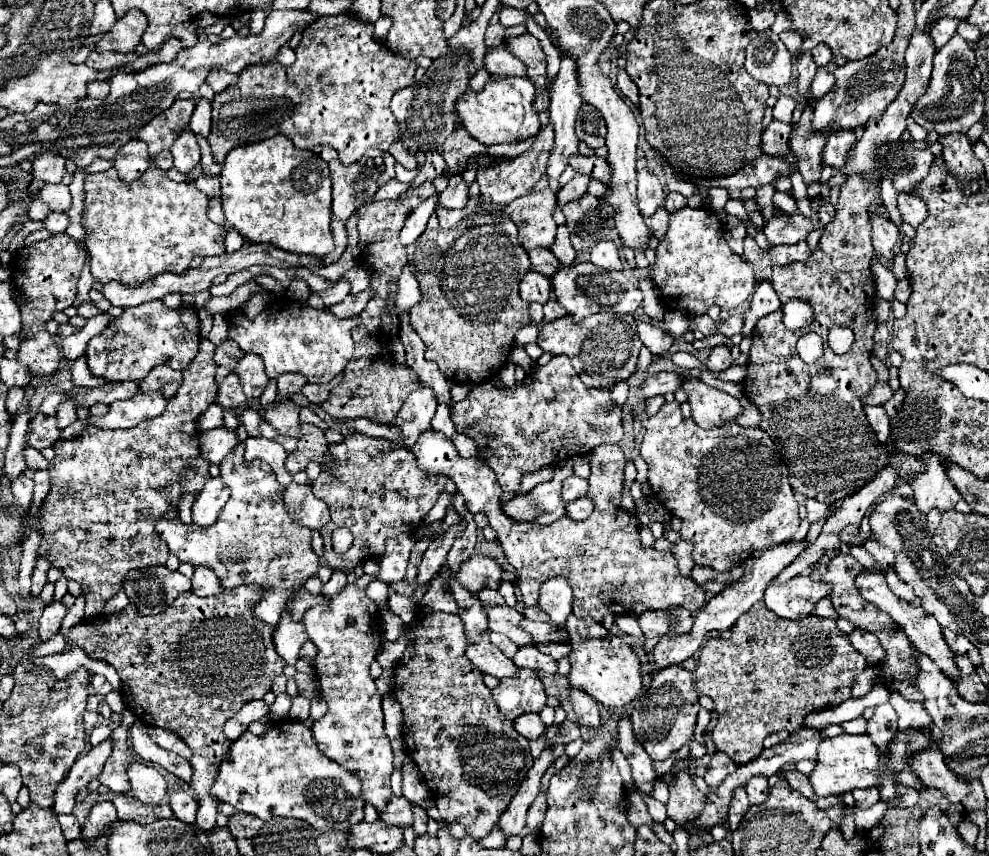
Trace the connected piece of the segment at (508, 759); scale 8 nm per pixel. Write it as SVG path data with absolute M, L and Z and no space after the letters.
M418 612L416 616L418 618L410 624L414 626L412 638L406 644L404 656L394 666L392 686L392 696L402 706L404 714L406 752L422 772L424 782L434 780L434 800L440 816L446 822L460 822L474 840L480 840L496 826L500 814L506 810L520 782L526 778L526 772L532 768L534 758L530 754L528 740L500 714L480 670L476 670L476 666L472 666L466 658L464 652L468 642L460 616L446 612Z

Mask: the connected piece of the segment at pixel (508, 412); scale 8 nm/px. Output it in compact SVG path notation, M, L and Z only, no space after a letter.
M552 356L552 360L550 360L546 366L538 366L538 370L532 372L532 374L528 374L528 376L524 378L524 382L522 382L520 386L516 386L516 388L502 388L502 390L500 390L500 388L494 386L494 380L486 380L486 382L480 382L480 384L468 384L468 396L466 396L462 402L456 402L456 404L452 406L452 422L454 422L458 434L468 434L468 436L476 442L476 448L478 448L476 458L482 460L488 468L494 470L498 482L500 482L500 486L502 486L502 490L504 490L504 492L514 492L514 494L520 490L522 476L532 474L532 472L536 472L536 470L542 470L542 468L546 468L546 466L558 464L558 462L562 462L562 460L566 460L566 458L588 454L592 448L596 448L596 446L600 446L600 444L618 444L618 442L622 440L622 436L624 436L624 432L622 432L622 406L614 404L614 400L610 398L610 390L608 390L608 388L588 388L588 386L584 386L584 382L580 380L578 372L572 368L568 356Z

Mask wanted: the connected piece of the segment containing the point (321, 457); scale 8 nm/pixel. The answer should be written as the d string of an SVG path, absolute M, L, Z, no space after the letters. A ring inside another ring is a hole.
M302 424L302 438L298 440L298 450L292 452L286 460L286 470L290 474L296 474L300 470L306 470L308 462L318 462L320 466L328 466L330 442L326 440L324 432L314 424Z

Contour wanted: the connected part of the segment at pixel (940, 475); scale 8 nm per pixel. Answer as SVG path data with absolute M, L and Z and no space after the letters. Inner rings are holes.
M924 454L920 460L928 462L928 470L916 476L910 486L914 488L914 502L918 510L928 514L932 508L946 512L954 510L956 502L962 498L960 492L948 482L944 464L938 454Z

